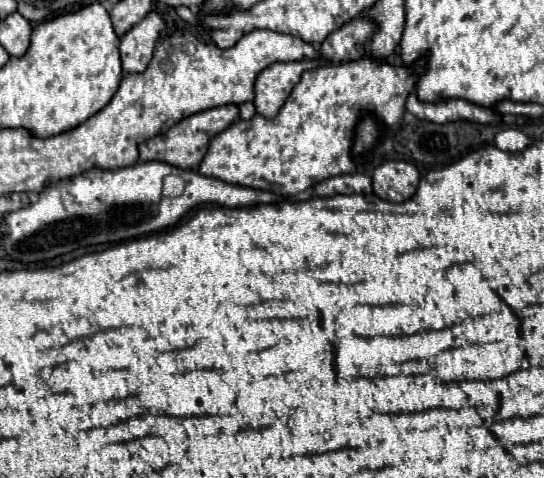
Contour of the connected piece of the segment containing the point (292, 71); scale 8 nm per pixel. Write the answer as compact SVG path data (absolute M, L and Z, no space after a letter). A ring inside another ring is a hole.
M275 62L267 66L255 82L255 110L265 118L273 118L283 102L289 98L293 86L299 82L301 74L313 68L315 62Z

